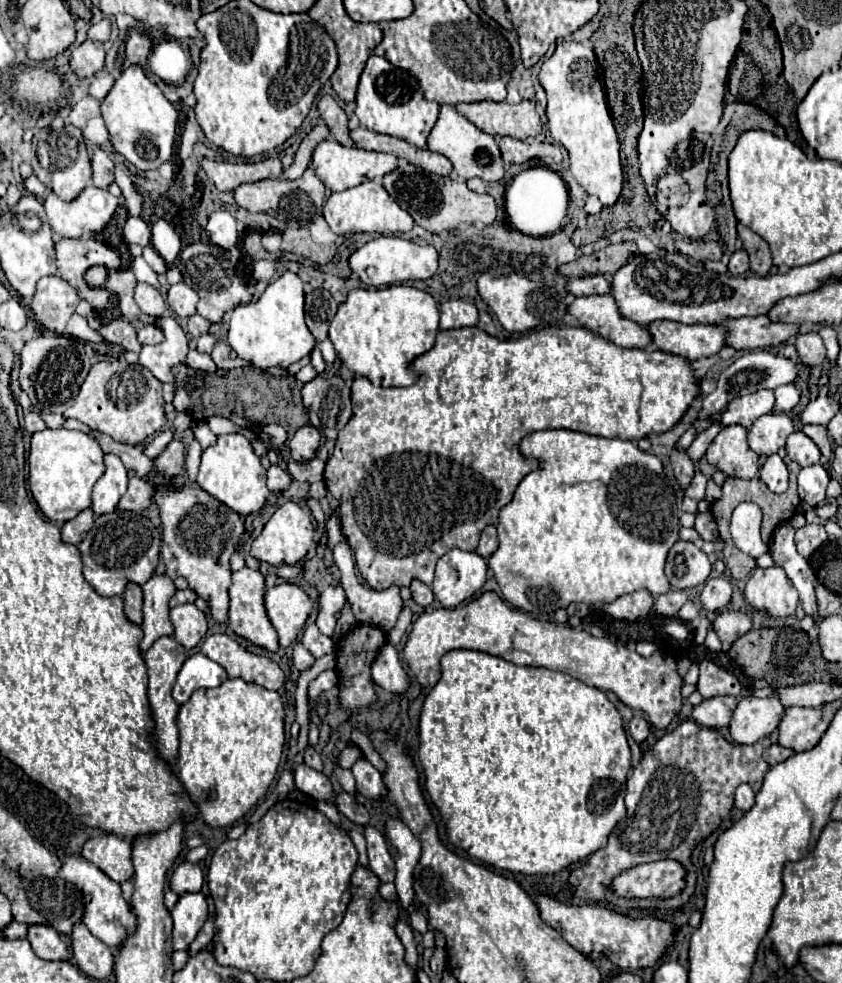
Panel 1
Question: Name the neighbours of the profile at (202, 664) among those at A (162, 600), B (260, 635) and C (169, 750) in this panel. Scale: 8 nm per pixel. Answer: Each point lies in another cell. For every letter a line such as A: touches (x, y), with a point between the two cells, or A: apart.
A: apart
B: apart
C: touches (175, 681)

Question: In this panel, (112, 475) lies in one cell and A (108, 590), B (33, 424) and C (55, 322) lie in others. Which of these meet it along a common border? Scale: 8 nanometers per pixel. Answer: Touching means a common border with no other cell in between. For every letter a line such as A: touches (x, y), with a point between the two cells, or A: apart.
A: touches (106, 512)
B: apart
C: apart

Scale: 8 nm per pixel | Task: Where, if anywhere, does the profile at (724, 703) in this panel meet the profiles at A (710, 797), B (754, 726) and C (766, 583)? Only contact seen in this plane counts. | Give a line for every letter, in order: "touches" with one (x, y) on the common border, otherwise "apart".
A: touches (703, 725)
B: touches (732, 710)
C: apart

